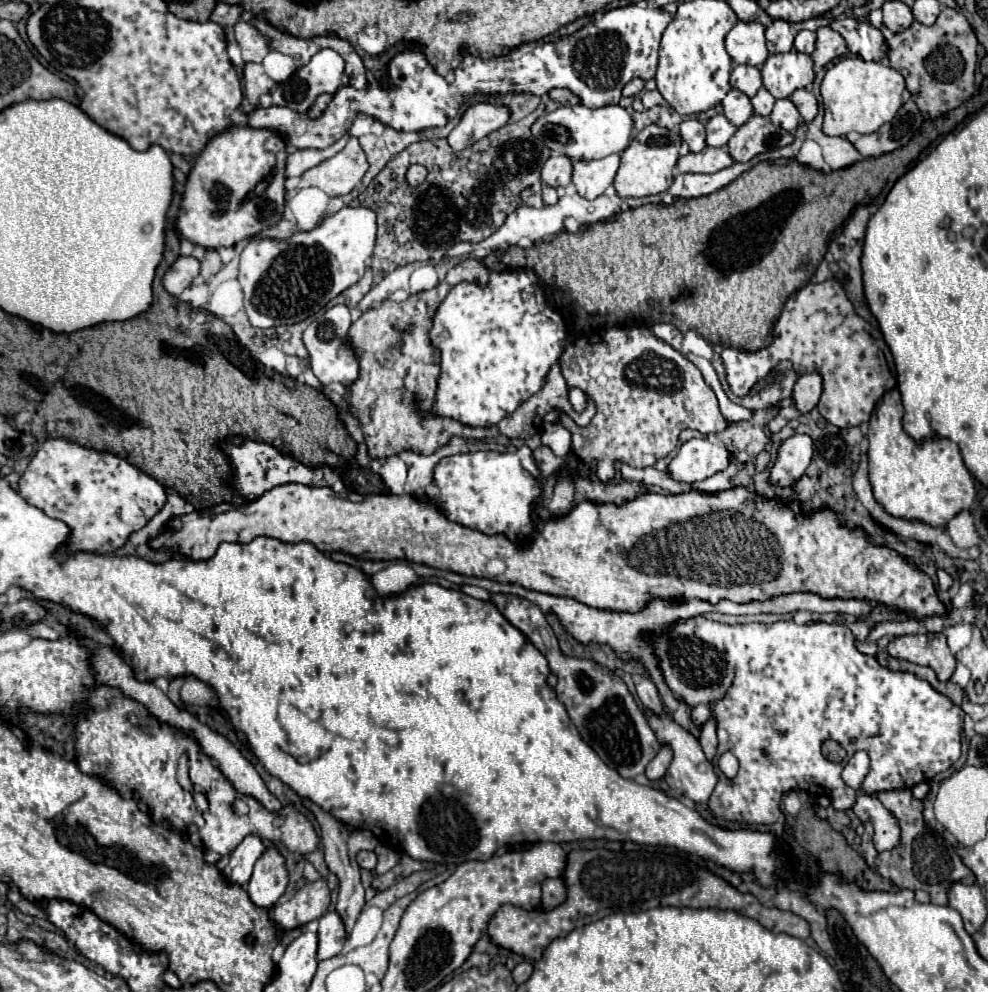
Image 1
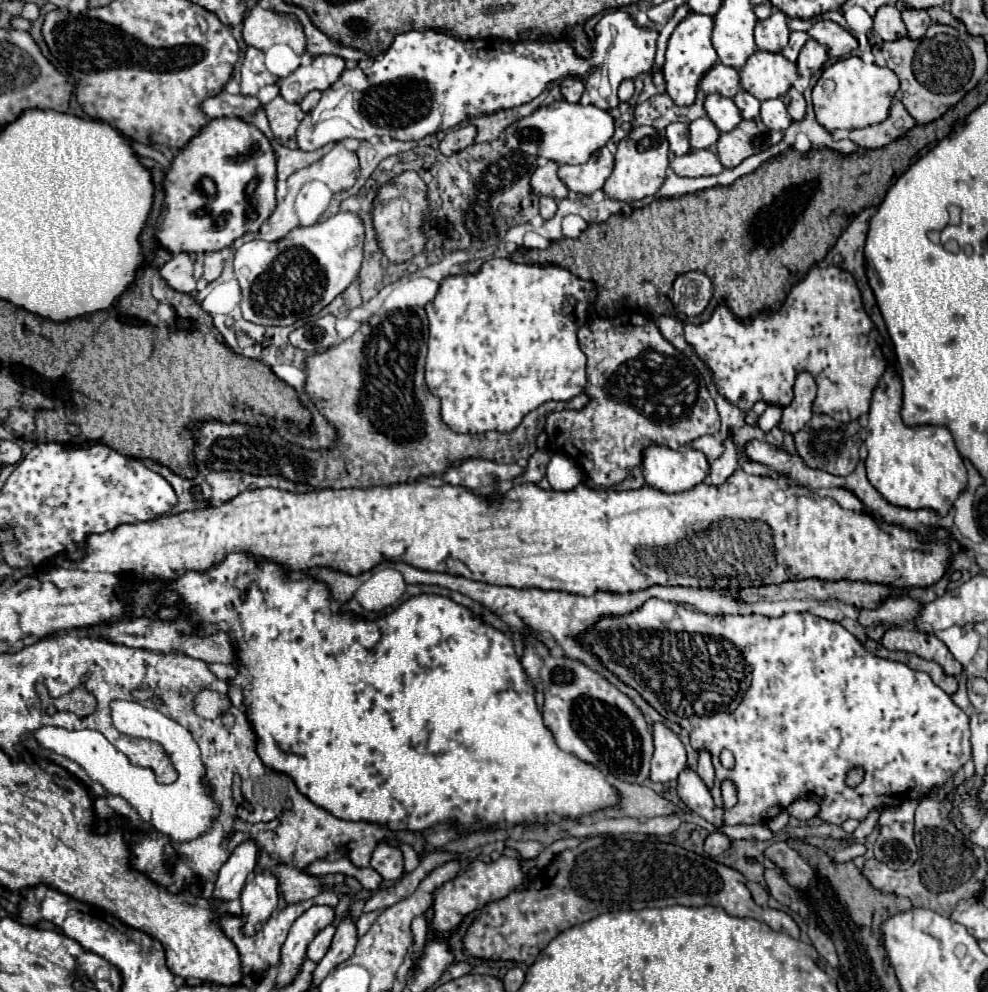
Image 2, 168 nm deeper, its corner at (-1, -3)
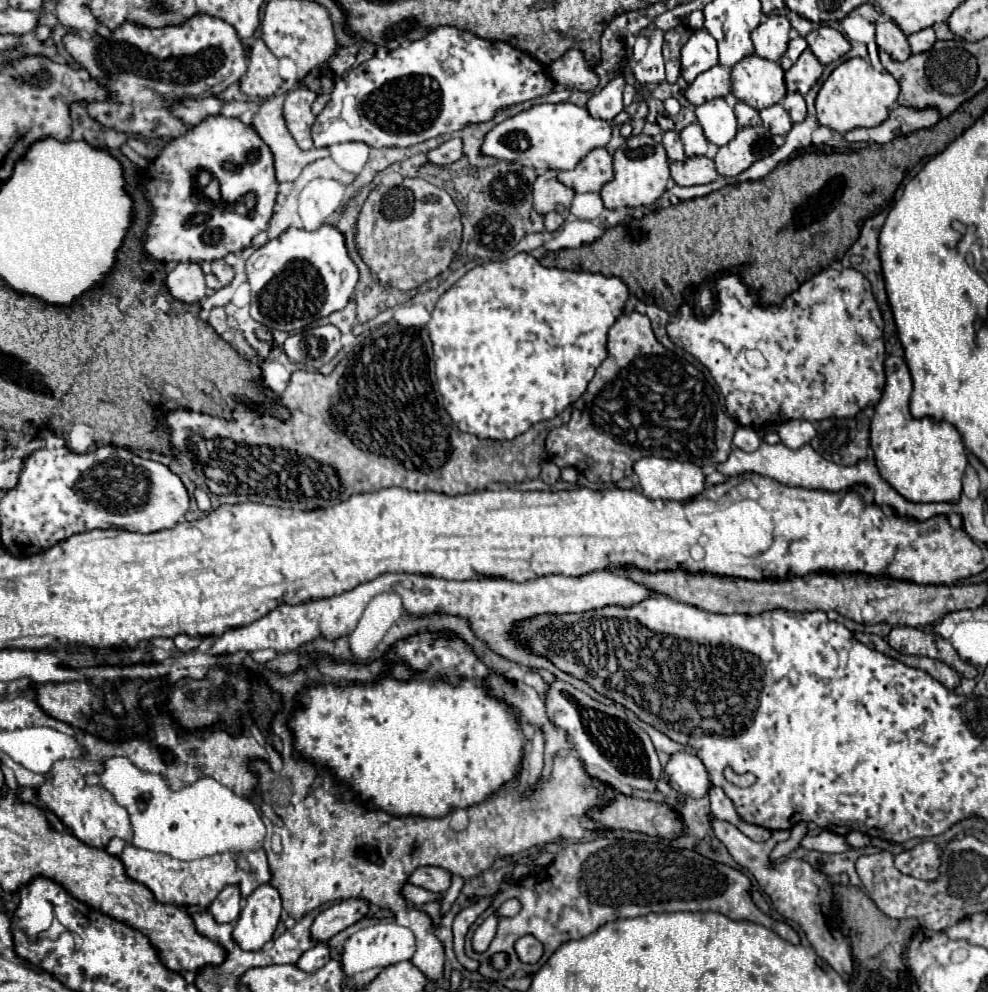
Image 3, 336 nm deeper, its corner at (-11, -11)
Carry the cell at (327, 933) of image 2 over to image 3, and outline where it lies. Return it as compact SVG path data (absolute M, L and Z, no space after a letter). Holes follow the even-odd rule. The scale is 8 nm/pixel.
M321 942L321 944L313 946L311 950L307 950L307 952L299 958L297 968L301 968L303 972L315 972L315 970L323 968L329 960L331 960L331 948L329 948L329 944Z

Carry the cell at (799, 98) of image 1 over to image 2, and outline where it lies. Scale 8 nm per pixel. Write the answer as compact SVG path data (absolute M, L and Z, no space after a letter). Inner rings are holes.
M789 88L789 90L781 96L781 100L785 102L787 112L791 114L793 120L803 120L803 118L805 118L805 98L803 98L801 92L797 92L795 88Z

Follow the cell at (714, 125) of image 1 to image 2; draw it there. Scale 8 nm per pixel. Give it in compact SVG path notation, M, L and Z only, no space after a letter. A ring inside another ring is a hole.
M697 118L689 122L689 144L691 148L709 148L717 142L717 128L709 124L709 118Z

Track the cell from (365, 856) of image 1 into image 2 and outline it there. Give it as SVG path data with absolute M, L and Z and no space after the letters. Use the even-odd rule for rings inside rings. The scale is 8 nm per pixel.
M379 844L371 858L371 868L377 870L385 880L397 880L403 876L403 852L391 844Z

